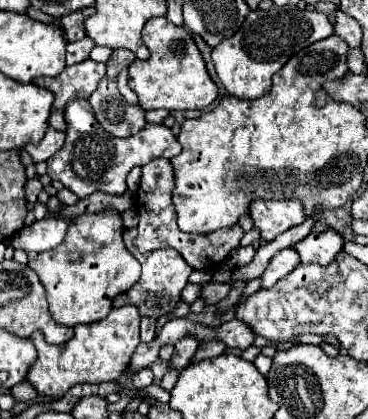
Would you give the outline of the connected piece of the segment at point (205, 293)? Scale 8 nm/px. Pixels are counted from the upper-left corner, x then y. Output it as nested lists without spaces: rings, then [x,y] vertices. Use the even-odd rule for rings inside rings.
[[[206,283],[200,291],[200,297],[204,299],[206,305],[216,305],[218,301],[224,299],[224,295],[228,295],[228,287],[230,285],[222,285],[222,283]]]

